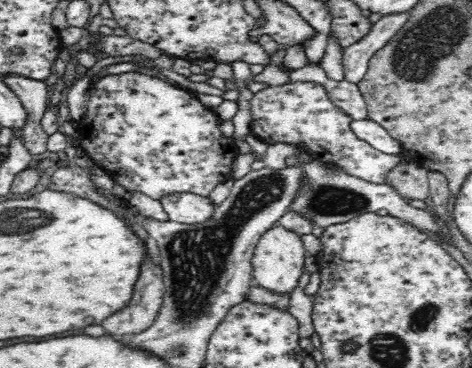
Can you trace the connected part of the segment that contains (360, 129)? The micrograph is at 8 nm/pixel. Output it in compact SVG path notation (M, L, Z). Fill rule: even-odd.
M369 117L365 120L352 120L350 127L361 140L385 154L399 154L403 151L401 143L384 126Z

